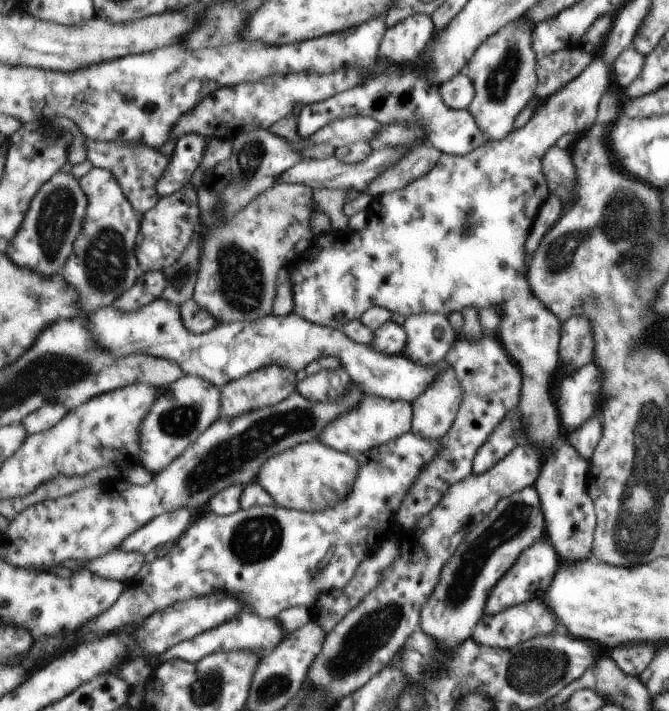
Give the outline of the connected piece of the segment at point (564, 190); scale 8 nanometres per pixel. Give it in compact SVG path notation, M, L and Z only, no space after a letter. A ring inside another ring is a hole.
M552 146L548 150L548 158L544 158L544 174L548 174L548 186L552 186L552 194L562 202L570 200L574 192L574 164L566 150Z

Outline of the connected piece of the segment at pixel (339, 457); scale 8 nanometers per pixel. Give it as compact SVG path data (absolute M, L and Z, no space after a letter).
M322 440L302 443L284 454L270 458L256 482L262 484L278 505L306 512L334 508L348 498L352 484L361 473L360 459L324 444Z

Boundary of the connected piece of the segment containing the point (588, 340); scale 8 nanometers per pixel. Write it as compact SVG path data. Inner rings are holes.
M576 316L564 322L564 342L560 342L560 362L566 370L576 370L594 358L594 330L588 318Z

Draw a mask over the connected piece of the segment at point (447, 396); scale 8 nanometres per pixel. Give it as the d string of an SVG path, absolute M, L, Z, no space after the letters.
M446 363L440 365L440 370L441 374L432 386L411 403L413 409L411 431L422 435L422 438L426 438L426 440L442 439L451 431L465 396L462 384L456 378L454 370Z

